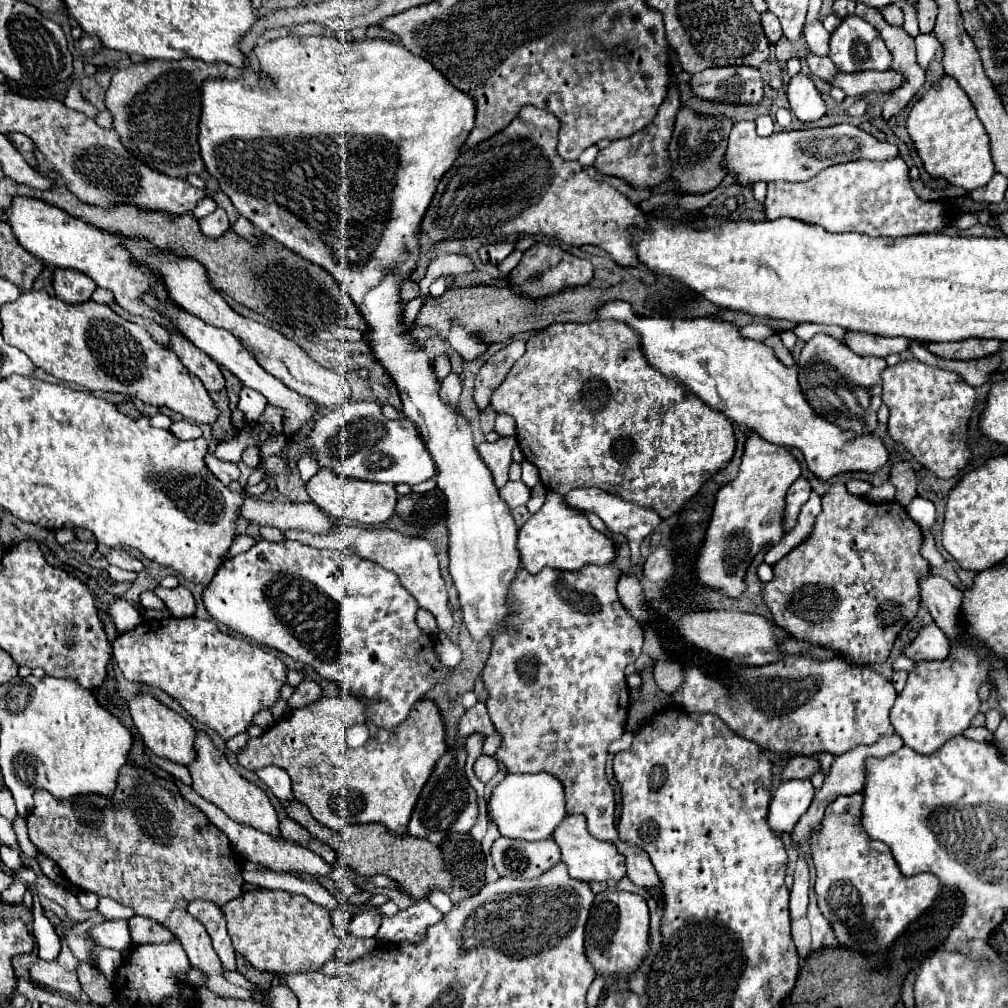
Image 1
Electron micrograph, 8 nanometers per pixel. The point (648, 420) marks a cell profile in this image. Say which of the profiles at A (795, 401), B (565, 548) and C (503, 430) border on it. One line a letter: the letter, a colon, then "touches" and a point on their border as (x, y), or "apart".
A: touches (662, 372)
B: touches (556, 493)
C: touches (512, 419)

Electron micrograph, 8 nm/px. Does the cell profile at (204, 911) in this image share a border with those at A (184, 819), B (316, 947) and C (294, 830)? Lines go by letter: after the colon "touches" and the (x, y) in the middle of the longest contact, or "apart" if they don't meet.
A: touches (204, 926)
B: touches (227, 930)
C: apart

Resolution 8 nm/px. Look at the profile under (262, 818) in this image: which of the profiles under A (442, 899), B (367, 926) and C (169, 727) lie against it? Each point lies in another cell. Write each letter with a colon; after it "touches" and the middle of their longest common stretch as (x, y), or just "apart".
A: apart
B: apart
C: touches (195, 749)

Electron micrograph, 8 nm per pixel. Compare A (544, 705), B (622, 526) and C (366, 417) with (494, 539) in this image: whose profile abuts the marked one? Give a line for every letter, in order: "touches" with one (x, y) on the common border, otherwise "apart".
A: touches (508, 604)
B: apart
C: touches (422, 443)

